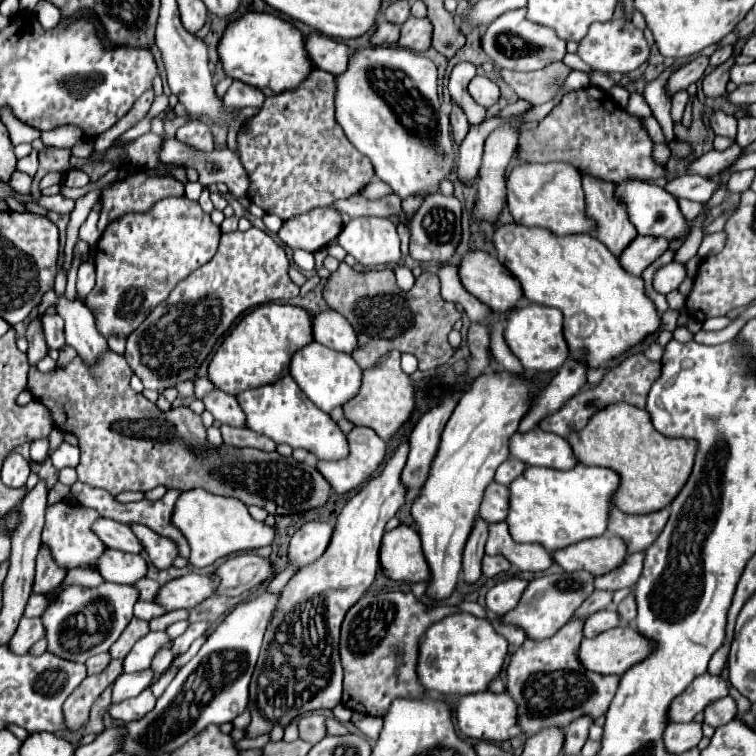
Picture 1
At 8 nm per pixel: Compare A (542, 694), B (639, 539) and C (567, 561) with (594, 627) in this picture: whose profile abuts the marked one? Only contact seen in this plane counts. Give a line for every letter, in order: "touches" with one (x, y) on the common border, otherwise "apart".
A: touches (582, 628)
B: apart
C: apart

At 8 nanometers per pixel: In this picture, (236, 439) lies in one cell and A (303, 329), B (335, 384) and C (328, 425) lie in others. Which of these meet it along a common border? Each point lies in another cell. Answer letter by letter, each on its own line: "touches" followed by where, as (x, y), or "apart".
A: apart
B: apart
C: touches (262, 435)

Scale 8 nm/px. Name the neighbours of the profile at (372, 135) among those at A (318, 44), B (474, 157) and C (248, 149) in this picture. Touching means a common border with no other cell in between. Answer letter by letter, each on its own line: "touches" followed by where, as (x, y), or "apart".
A: touches (347, 66)
B: touches (457, 158)
C: touches (345, 132)

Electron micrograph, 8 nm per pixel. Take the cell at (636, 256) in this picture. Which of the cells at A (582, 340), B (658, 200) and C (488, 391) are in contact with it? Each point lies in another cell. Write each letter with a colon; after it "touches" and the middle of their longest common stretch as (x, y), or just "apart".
A: touches (625, 269)
B: touches (654, 236)
C: apart

